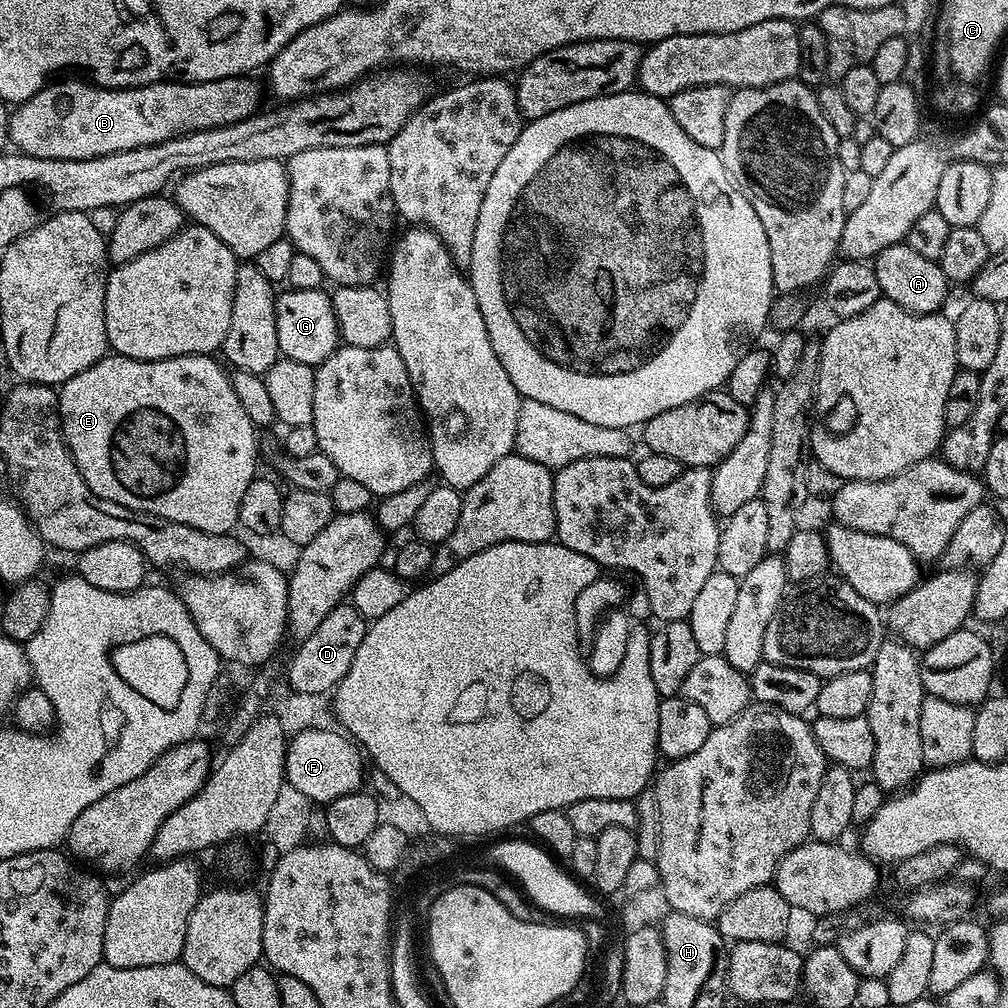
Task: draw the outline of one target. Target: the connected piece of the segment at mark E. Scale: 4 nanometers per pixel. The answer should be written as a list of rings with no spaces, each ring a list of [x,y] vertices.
[[[106,354],[94,366],[82,370],[82,374],[74,374],[65,384],[59,385],[60,398],[60,431],[64,434],[64,445],[70,450],[86,486],[98,498],[106,498],[110,502],[118,502],[130,510],[142,510],[150,514],[158,514],[162,518],[170,518],[174,522],[182,522],[194,526],[198,530],[206,530],[210,534],[231,533],[236,523],[240,522],[242,494],[246,494],[246,486],[257,479],[256,472],[256,435],[258,429],[253,424],[246,406],[234,394],[232,377],[219,359],[207,356],[175,356],[169,360],[131,360],[125,356]]]

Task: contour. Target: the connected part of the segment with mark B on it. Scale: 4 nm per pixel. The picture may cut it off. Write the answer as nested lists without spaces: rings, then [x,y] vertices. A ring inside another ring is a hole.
[[[246,75],[211,80],[205,84],[161,82],[141,88],[99,88],[84,78],[64,78],[49,83],[47,88],[25,100],[11,113],[8,138],[13,145],[16,143],[20,147],[17,149],[23,155],[51,160],[92,160],[96,156],[109,156],[122,150],[145,148],[196,130],[221,128],[224,124],[247,120],[260,104],[260,88],[252,79],[251,75]]]

